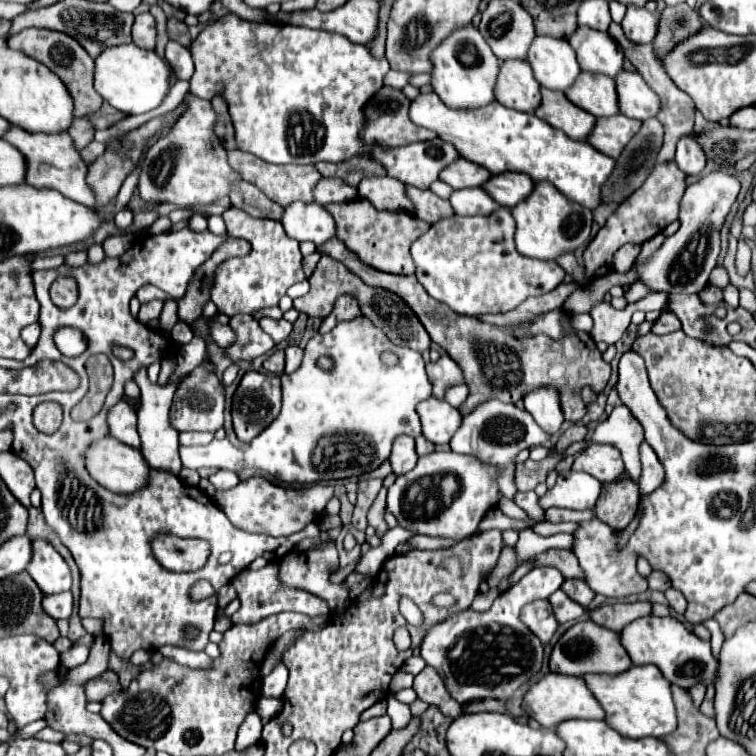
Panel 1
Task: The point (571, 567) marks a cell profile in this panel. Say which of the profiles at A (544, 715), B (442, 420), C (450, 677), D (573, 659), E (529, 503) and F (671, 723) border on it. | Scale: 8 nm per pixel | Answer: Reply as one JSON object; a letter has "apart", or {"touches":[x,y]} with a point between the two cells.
{"A":"apart","B":"apart","C":{"touches":[553,567]},"D":"apart","E":"apart","F":"apart"}

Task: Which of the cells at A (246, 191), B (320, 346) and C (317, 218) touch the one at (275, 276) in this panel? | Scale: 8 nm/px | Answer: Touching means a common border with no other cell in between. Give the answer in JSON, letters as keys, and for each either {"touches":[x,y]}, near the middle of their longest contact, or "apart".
{"A":{"touches":[253,216]},"B":"apart","C":{"touches":[287,233]}}

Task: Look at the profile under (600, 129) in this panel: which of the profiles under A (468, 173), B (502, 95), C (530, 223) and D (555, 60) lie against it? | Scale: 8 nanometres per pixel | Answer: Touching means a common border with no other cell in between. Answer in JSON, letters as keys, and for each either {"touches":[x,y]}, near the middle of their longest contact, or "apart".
{"A":"apart","B":"apart","C":"apart","D":"apart"}

